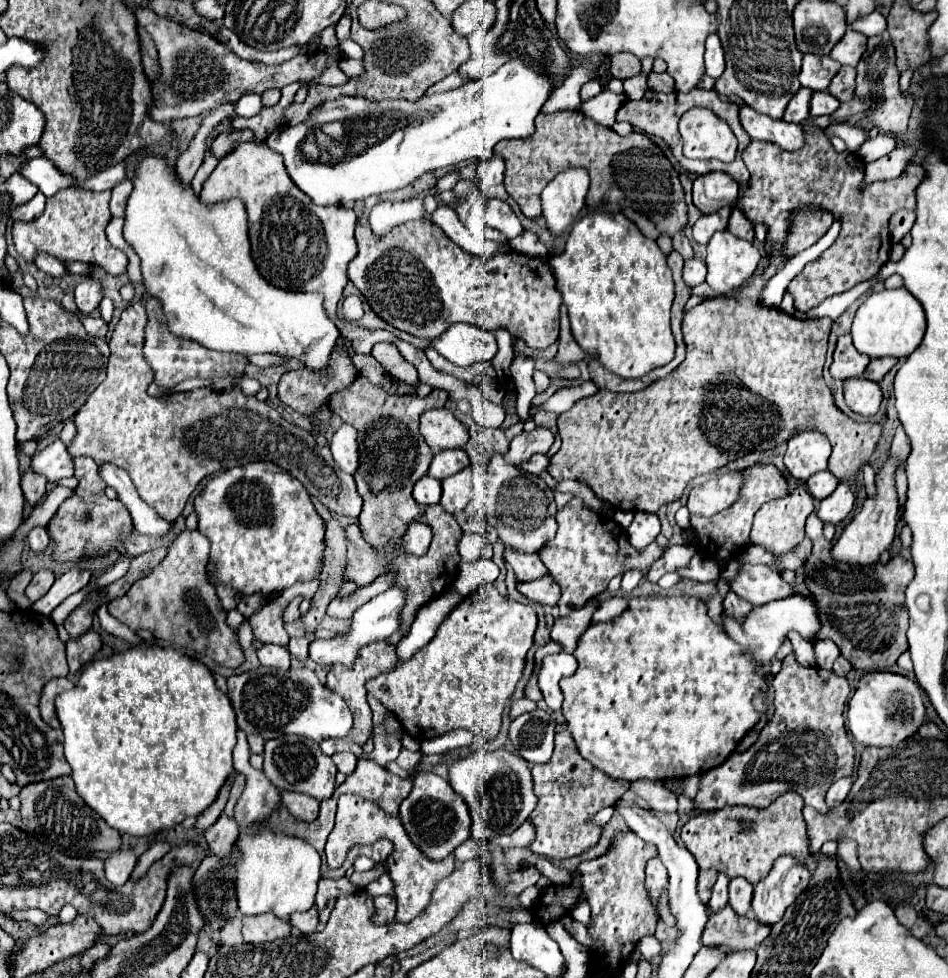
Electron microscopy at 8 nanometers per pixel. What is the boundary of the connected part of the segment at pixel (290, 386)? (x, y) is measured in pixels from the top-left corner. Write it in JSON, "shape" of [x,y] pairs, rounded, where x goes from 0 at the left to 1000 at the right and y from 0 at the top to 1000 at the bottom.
{"shape":[[[355,356],[349,364],[349,370],[347,370],[347,376],[345,378],[339,378],[339,380],[326,380],[322,376],[315,376],[315,378],[309,378],[309,380],[301,380],[294,389],[294,395],[292,395],[292,405],[294,409],[313,419],[315,423],[324,425],[324,427],[330,427],[332,421],[343,413],[347,411],[347,407],[353,403],[353,401],[362,401],[364,397],[368,397],[368,393],[372,393],[372,389],[377,387],[377,378],[372,376],[370,368],[368,368],[368,362],[364,356]]]}

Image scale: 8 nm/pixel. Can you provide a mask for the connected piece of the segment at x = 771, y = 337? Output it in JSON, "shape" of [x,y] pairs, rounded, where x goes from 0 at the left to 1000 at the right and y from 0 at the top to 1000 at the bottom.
{"shape":[[[818,262],[803,282],[792,284],[782,294],[780,303],[752,305],[723,319],[718,335],[725,352],[725,366],[704,387],[668,403],[632,399],[592,423],[588,434],[594,454],[581,468],[577,483],[588,493],[602,489],[619,495],[636,513],[651,521],[672,519],[676,524],[693,524],[697,517],[716,511],[729,489],[752,483],[790,462],[818,458],[836,444],[860,438],[868,442],[879,456],[874,481],[885,491],[902,489],[925,456],[929,434],[904,434],[881,415],[877,399],[866,382],[879,331],[877,325],[841,327],[824,317],[799,311],[799,301],[824,270],[826,266]]]}

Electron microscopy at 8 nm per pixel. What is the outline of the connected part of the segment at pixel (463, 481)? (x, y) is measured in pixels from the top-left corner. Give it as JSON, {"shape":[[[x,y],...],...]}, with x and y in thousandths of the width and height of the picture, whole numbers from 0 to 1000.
{"shape":[[[491,479],[467,491],[465,517],[472,524],[484,524],[497,511],[497,479]]]}

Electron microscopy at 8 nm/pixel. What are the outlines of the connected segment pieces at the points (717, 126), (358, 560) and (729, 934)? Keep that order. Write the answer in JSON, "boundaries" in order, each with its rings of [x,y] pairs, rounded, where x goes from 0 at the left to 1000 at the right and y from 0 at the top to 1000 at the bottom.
{"boundaries":[[[[731,110],[723,115],[716,123],[716,135],[720,141],[720,157],[731,164],[750,164],[756,162],[761,166],[773,166],[777,155],[777,142],[767,125],[758,121],[754,115],[746,110]]],[[[370,534],[364,538],[364,550],[366,550],[366,569],[364,569],[364,581],[362,581],[362,587],[360,587],[360,593],[368,593],[368,595],[374,595],[377,601],[383,601],[383,599],[389,599],[396,589],[404,583],[402,575],[408,575],[404,573],[402,566],[398,566],[393,560],[389,560],[389,556],[383,552],[381,548],[381,540],[379,536]]],[[[771,926],[758,933],[748,933],[739,965],[748,969],[761,969],[765,973],[773,971],[796,971],[813,953],[813,947],[790,941],[788,937],[777,937]]]]}

